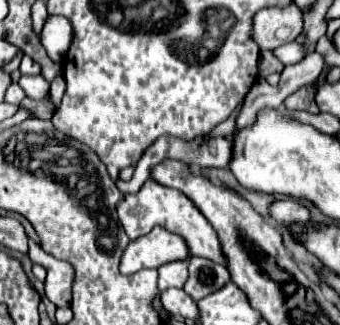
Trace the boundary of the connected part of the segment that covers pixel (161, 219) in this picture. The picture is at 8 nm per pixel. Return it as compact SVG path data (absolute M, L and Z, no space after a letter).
M147 179L137 193L125 195L125 199L117 207L117 213L119 213L119 221L125 229L125 233L129 235L129 239L137 239L137 237L149 233L155 225L161 225L161 227L169 229L171 233L181 235L187 241L191 255L205 257L205 259L215 261L219 265L227 265L227 259L223 255L223 249L221 249L221 243L217 239L215 229L199 213L199 209L195 209L195 203L189 197L185 197L183 193L179 193L177 189L163 187L155 179Z

